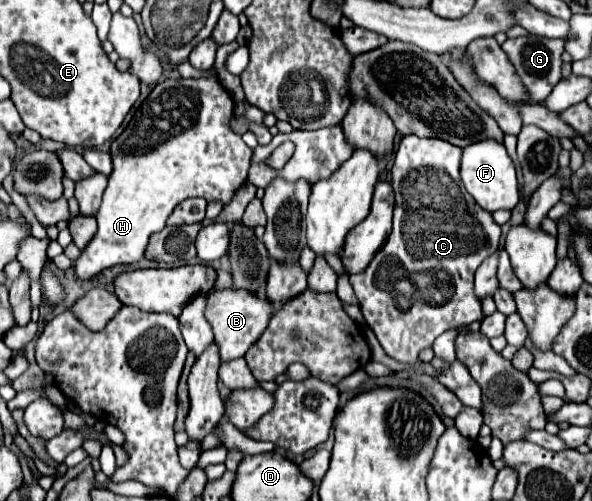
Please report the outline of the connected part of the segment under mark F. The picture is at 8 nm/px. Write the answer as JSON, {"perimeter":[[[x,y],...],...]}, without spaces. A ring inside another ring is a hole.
{"perimeter":[[[484,139],[484,141],[476,141],[470,143],[462,149],[462,183],[466,187],[466,191],[474,197],[474,201],[494,213],[498,209],[514,209],[516,203],[520,201],[520,193],[518,193],[518,183],[516,183],[516,169],[512,159],[508,157],[506,149],[502,143],[494,141],[494,139]]]}

